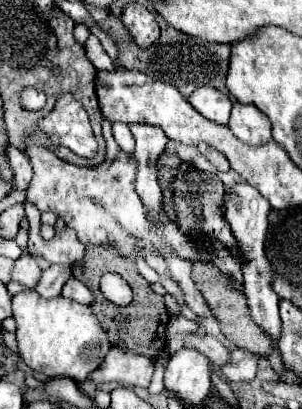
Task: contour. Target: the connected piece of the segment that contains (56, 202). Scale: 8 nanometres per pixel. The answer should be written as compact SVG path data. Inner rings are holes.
M26 145L26 157L30 159L32 163L32 169L34 169L34 177L32 177L32 183L26 191L26 197L30 203L34 203L40 211L52 211L56 213L60 219L64 219L66 227L76 231L78 239L84 243L84 245L112 245L118 249L118 253L122 257L126 257L130 263L136 263L136 257L144 257L144 253L154 253L154 255L162 255L164 247L170 247L174 251L176 257L182 257L182 259L190 259L190 261L210 261L210 263L216 263L218 269L226 275L226 279L234 285L234 289L242 291L244 289L244 277L242 277L242 265L240 265L240 259L234 257L230 253L228 247L224 247L220 241L214 241L214 237L206 237L204 241L196 241L192 239L190 235L182 233L180 227L168 219L164 207L160 205L158 213L154 215L154 219L150 219L150 213L146 211L142 199L138 197L136 189L134 189L134 183L136 183L136 159L134 155L128 155L124 151L118 153L118 157L112 161L112 163L100 163L96 167L76 167L76 165L70 165L66 161L60 161L56 157L56 153L52 153L52 149L48 147L42 147L42 145Z

